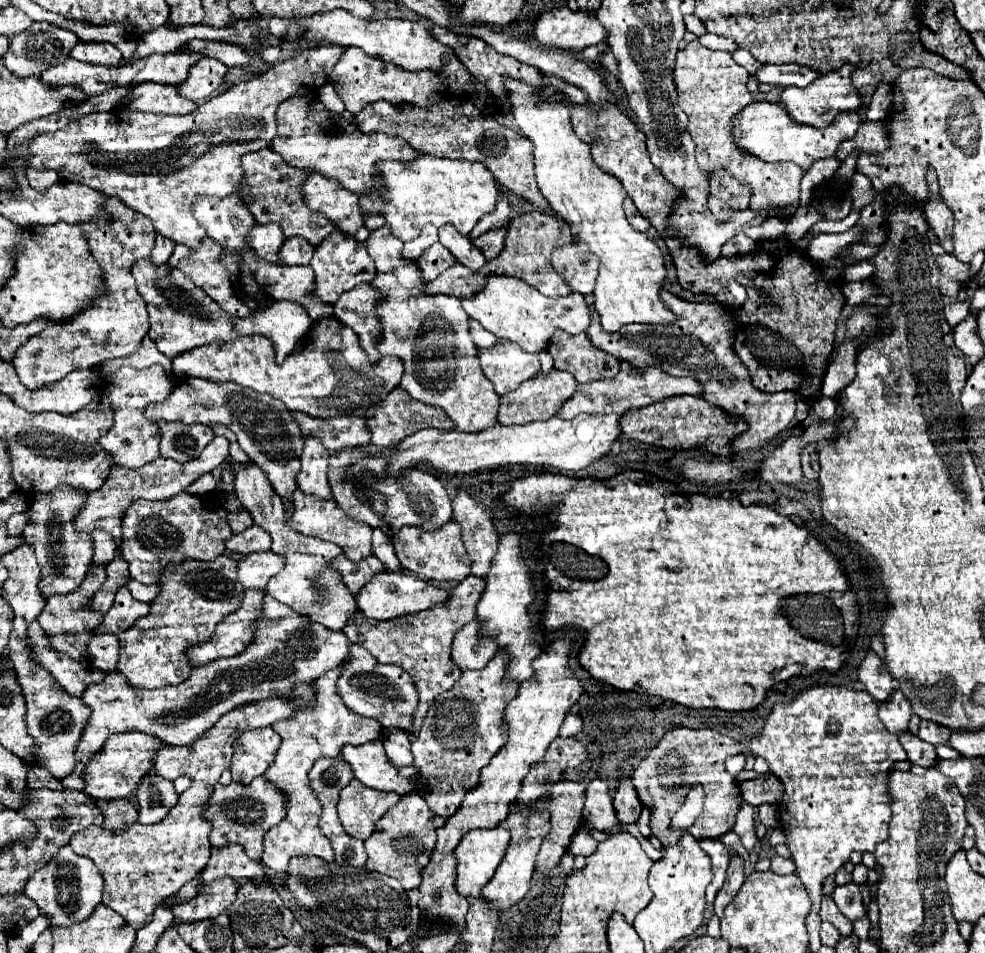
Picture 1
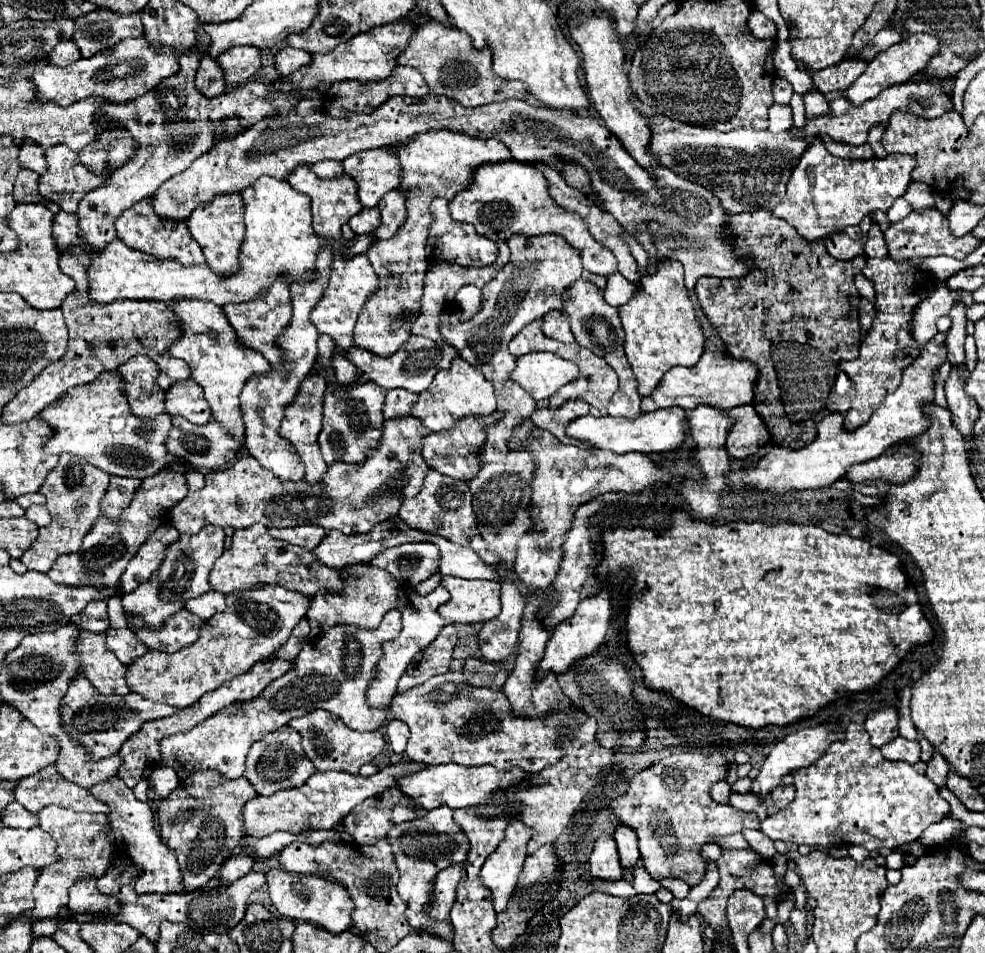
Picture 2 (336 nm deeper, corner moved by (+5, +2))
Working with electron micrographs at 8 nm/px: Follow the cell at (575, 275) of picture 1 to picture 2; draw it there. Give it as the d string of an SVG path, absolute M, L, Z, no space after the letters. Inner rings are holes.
M517 160L479 166L473 186L463 192L463 200L465 206L471 206L471 220L479 220L479 226L475 226L477 232L489 240L507 240L513 234L561 234L571 246L581 250L585 270L601 276L617 272L613 252L589 234L589 228L579 214L567 212L555 204L547 190L547 178L533 166L525 166Z

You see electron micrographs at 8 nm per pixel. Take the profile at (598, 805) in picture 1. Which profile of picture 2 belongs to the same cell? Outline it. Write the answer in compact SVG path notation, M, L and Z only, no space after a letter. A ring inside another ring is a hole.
M601 836L595 842L591 854L591 874L595 880L603 880L603 882L617 882L625 878L623 868L619 864L615 840L611 836Z

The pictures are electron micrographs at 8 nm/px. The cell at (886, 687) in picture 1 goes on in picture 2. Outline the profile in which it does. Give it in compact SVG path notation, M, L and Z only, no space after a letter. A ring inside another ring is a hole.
M887 706L887 708L881 708L873 714L869 714L865 720L865 730L871 736L871 744L875 748L881 748L883 744L897 738L899 736L897 722L899 722L899 714L893 706Z

